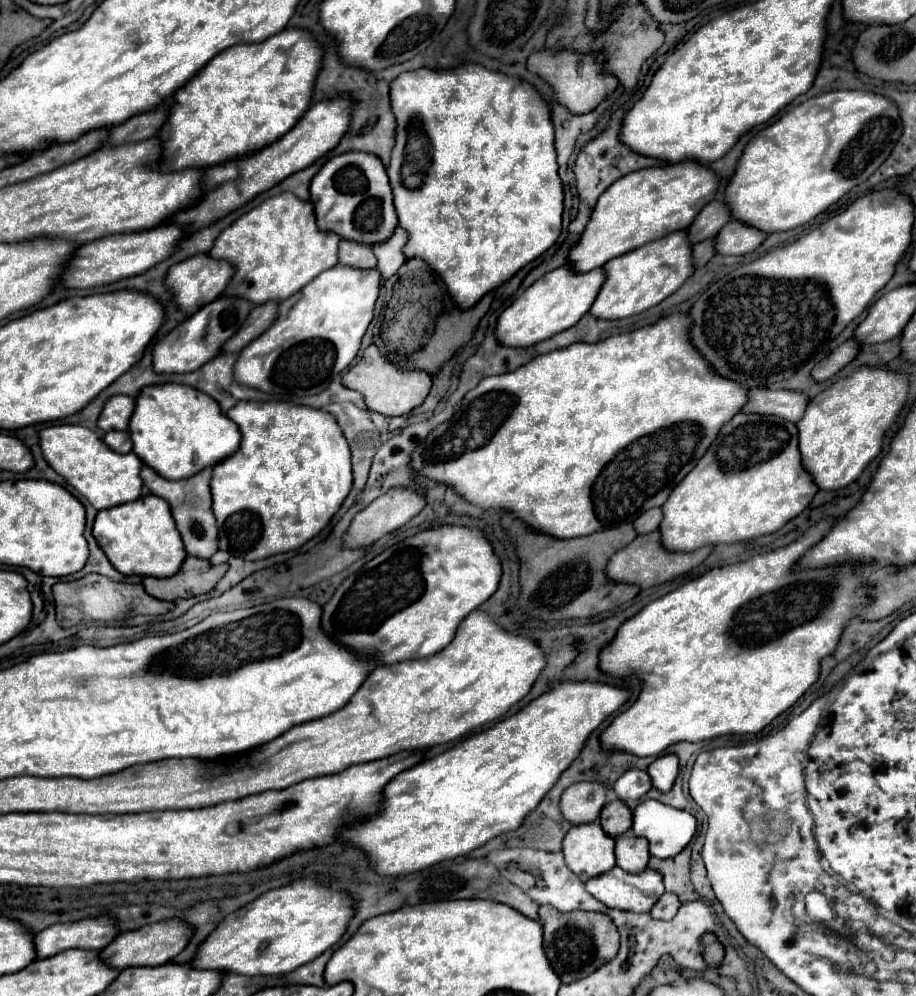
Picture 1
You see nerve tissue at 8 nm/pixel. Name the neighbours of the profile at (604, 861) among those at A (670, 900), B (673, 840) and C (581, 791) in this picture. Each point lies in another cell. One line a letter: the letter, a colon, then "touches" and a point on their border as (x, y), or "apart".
A: apart
B: apart
C: touches (585, 822)

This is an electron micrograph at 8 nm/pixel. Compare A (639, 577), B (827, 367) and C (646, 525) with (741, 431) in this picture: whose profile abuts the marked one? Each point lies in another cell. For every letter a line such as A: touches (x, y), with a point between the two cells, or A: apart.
A: touches (680, 550)
B: apart
C: touches (662, 517)

